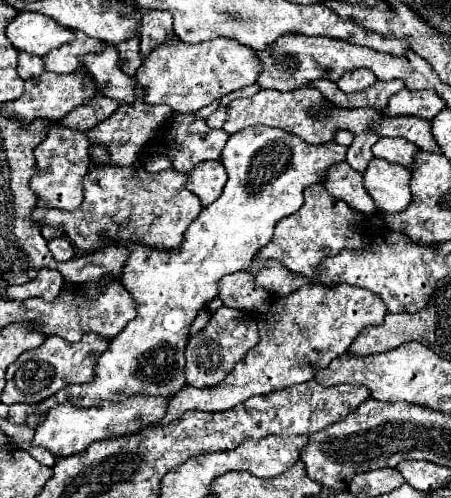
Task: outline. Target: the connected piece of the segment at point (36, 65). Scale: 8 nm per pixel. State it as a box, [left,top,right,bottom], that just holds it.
[17,53,45,79]

